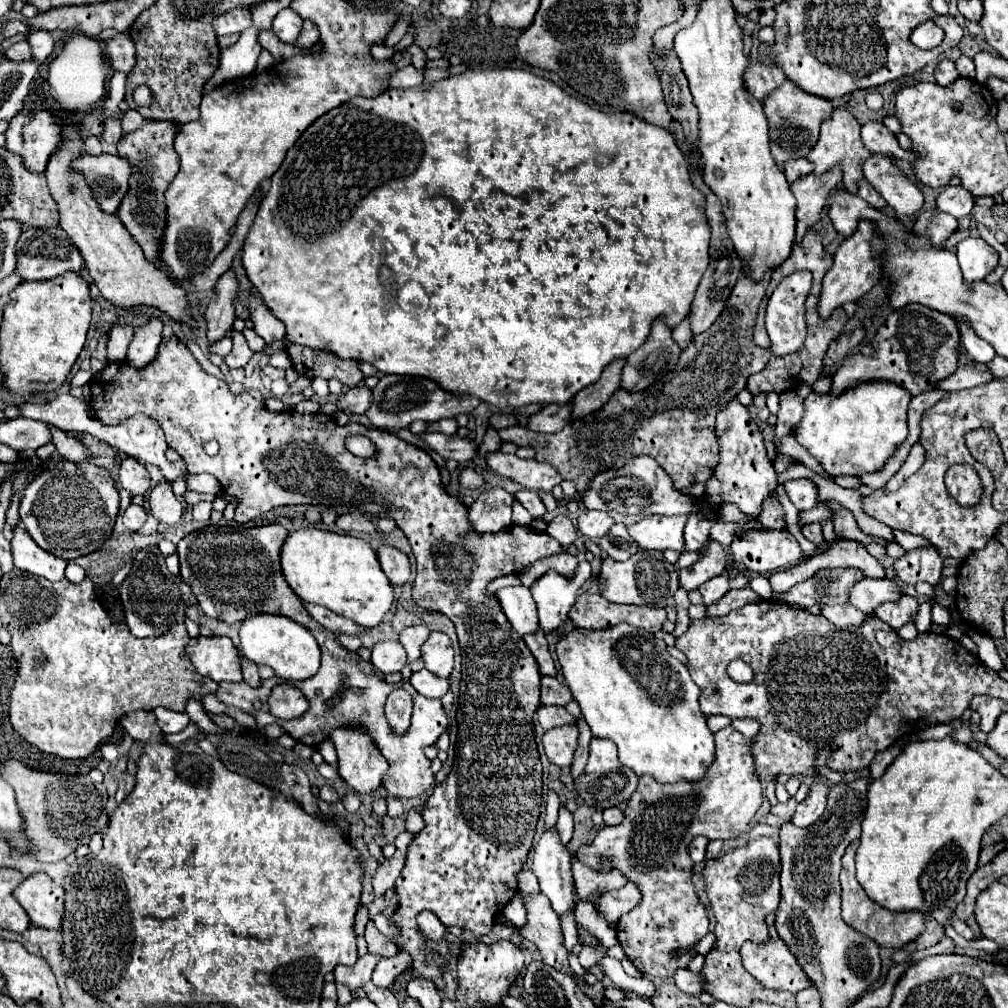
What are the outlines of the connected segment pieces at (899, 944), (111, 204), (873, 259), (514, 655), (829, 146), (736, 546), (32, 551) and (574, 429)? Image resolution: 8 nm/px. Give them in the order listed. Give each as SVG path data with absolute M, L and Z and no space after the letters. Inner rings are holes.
M853 841L845 855L843 855L843 869L841 869L841 887L843 887L843 903L841 903L841 915L847 925L851 925L857 933L871 937L879 947L891 947L891 949L903 949L907 943L915 941L923 933L923 915L921 913L891 913L879 905L875 905L861 889L861 885L855 879L855 849L859 841Z
M81 153L81 157L71 161L71 169L85 177L101 211L115 213L117 205L129 189L127 179L131 169L127 161L119 155L101 153L99 157L93 157L89 153Z
M861 221L857 231L837 247L837 251L833 255L833 259L835 259L833 267L823 277L823 285L821 285L821 293L819 293L819 305L817 305L819 317L823 317L823 319L831 317L831 313L837 307L843 307L845 303L861 299L879 281L881 269L879 269L877 253L871 249L871 239L875 235L877 235L875 225L871 221Z
M175 335L167 343L163 341L159 345L157 357L149 365L137 369L127 365L125 361L109 363L89 381L89 387L91 413L95 419L103 421L103 425L119 425L133 413L143 411L163 427L167 445L183 457L189 467L189 473L213 471L221 487L239 499L239 507L235 513L235 521L239 523L253 521L257 515L281 505L313 503L335 509L357 507L369 517L391 517L409 539L417 561L413 601L425 609L447 615L455 623L463 655L463 677L457 709L457 759L449 777L433 789L421 811L425 819L425 829L413 837L407 849L405 867L395 883L399 909L391 919L401 929L401 935L393 941L401 951L407 951L413 957L413 973L405 971L407 981L411 981L413 977L425 977L431 979L439 989L445 989L445 981L441 979L443 971L439 967L445 961L441 955L427 949L423 937L417 931L415 913L429 909L439 917L443 925L457 925L461 929L469 929L471 933L487 935L495 923L495 915L499 915L507 901L517 893L517 873L527 861L541 807L541 761L533 729L533 713L541 705L541 673L523 637L519 637L519 633L511 629L511 623L507 621L499 599L495 595L487 595L487 585L495 577L521 573L533 561L561 553L563 545L547 533L533 531L533 527L529 525L509 525L503 531L479 535L469 521L467 505L459 497L453 497L445 491L437 463L421 447L415 447L389 431L371 429L361 423L349 421L345 427L339 427L333 417L323 413L271 413L263 407L263 397L259 391L249 389L245 393L231 393L227 383L209 375ZM351 433L369 437L379 447L379 455L373 459L361 459L351 455L345 449L345 437ZM209 439L215 439L221 447L217 457L209 457L203 451L203 445Z
M833 109L831 117L821 123L819 141L815 143L815 147L811 149L807 159L811 163L815 163L815 175L825 173L833 165L841 165L845 191L857 193L857 183L863 179L863 163L869 159L869 155L871 155L869 149L861 141L861 123L855 119L855 115L849 113L847 109Z
M787 529L739 533L731 543L731 553L747 571L759 575L783 571L805 559L797 539Z
M21 523L13 529L11 547L13 547L13 561L17 569L45 577L49 581L61 581L65 577L67 563L47 553L45 549L39 549L39 545L29 537L29 533Z
M739 277L737 285L731 291L731 297L721 313L721 317L713 323L713 327L699 337L695 337L689 347L681 353L681 381L679 385L675 383L673 387L663 387L663 389L645 389L639 393L627 393L627 391L615 391L615 395L595 413L571 421L563 431L545 435L545 433L535 433L525 427L525 447L533 447L537 451L537 461L539 463L551 463L557 467L563 479L569 479L577 487L577 495L583 497L583 493L589 489L591 479L607 469L619 469L623 467L631 457L637 455L649 455L653 457L671 477L673 487L681 491L683 487L691 483L701 483L711 477L715 471L715 465L719 461L719 447L715 441L715 415L729 403L733 401L747 385L749 375L759 373L767 365L769 351L757 347L753 343L753 325L755 325L755 315L759 309L759 303L765 295L769 281L747 281L747 277Z

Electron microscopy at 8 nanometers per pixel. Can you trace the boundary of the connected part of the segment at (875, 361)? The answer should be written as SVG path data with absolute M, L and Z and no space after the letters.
M913 303L887 315L885 323L871 339L871 347L875 351L871 357L857 353L843 359L841 367L837 367L833 375L833 395L843 393L851 383L871 379L895 381L897 385L903 385L911 395L931 391L939 381L957 371L961 357L961 335L953 317Z

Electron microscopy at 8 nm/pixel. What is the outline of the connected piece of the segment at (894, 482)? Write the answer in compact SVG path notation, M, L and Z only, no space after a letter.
M915 443L901 469L887 481L887 489L899 489L899 485L903 485L903 481L923 465L923 461L925 461L925 449L921 447L921 443Z

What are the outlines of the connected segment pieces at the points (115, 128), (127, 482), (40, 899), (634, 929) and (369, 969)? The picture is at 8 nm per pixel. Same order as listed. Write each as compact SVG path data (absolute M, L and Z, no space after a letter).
M107 119L101 137L103 137L107 143L115 145L115 143L121 139L121 121L119 121L119 119Z
M127 457L119 469L119 483L131 495L143 495L151 487L151 477L143 463Z
M37 871L13 891L15 899L27 911L33 925L43 929L61 929L63 919L63 887L45 871Z
M729 725L715 733L715 743L717 757L703 781L697 785L687 781L667 785L655 783L651 777L641 777L625 809L623 823L617 827L603 827L591 845L577 851L579 861L595 871L603 857L611 859L615 869L623 871L629 881L639 885L643 901L619 919L617 939L627 957L637 963L635 967L651 977L673 977L677 969L687 967L689 959L695 955L691 945L709 933L705 907L693 891L693 861L687 857L687 845L697 835L707 839L739 837L763 801L761 781L751 753L755 737L745 737Z
M367 953L367 955L359 957L359 961L351 969L347 969L345 965L339 965L333 971L335 973L335 981L345 983L351 991L355 991L355 989L363 987L371 979L371 973L373 973L373 969L375 969L375 965L377 965L379 959L381 959L379 955Z

